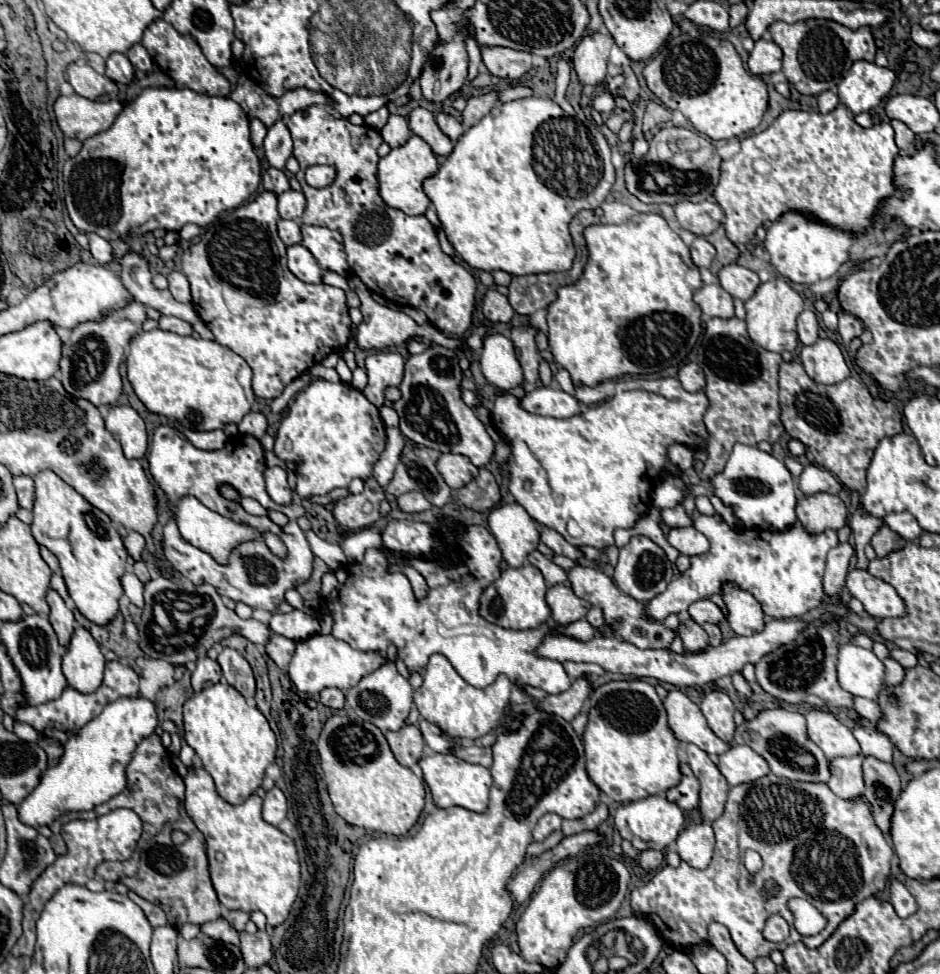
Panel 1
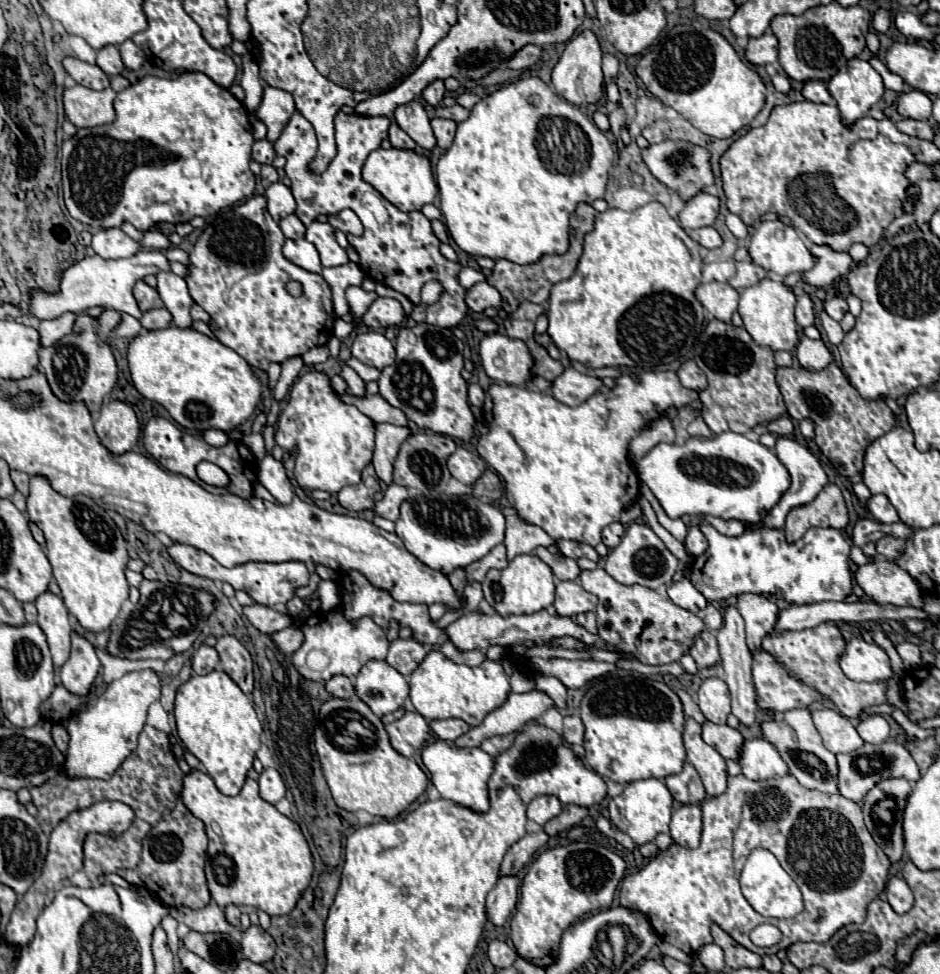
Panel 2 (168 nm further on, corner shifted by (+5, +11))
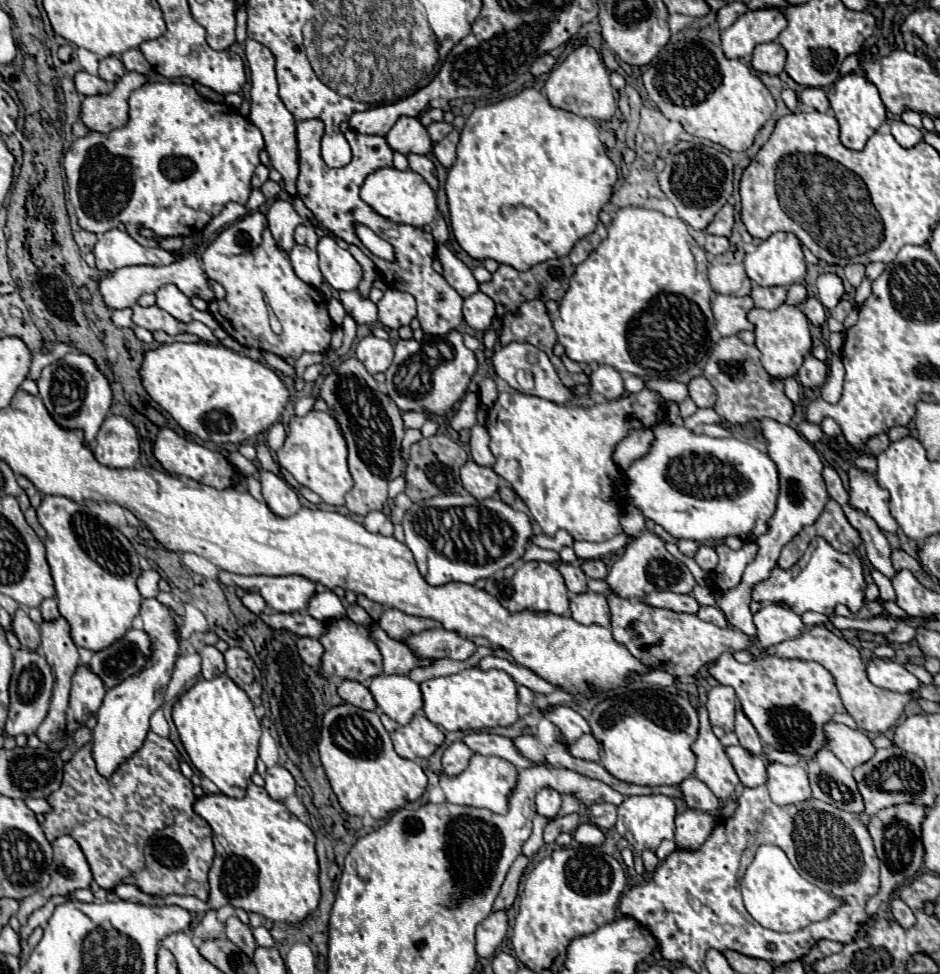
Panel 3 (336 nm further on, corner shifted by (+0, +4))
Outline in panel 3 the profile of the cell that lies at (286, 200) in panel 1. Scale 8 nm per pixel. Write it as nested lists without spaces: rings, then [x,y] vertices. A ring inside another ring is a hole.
[[[276,200],[268,214],[268,228],[272,232],[272,236],[276,238],[276,242],[280,244],[282,250],[290,250],[294,246],[294,228],[298,224],[302,224],[304,220],[298,216],[298,212],[292,208],[292,204],[288,200]]]

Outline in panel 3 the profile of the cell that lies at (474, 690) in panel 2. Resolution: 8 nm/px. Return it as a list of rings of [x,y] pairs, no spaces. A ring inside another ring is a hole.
[[[466,668],[450,676],[438,676],[424,680],[420,684],[422,698],[424,698],[424,716],[444,728],[444,730],[462,730],[462,732],[476,732],[484,728],[496,726],[510,726],[518,718],[518,696],[516,696],[516,682],[502,670],[480,670],[480,668]]]

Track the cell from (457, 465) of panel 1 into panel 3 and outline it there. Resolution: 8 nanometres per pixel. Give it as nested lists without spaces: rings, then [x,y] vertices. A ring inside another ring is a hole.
[[[468,460],[462,470],[460,470],[460,476],[462,476],[462,484],[464,488],[476,498],[476,500],[484,500],[484,498],[490,498],[496,494],[498,490],[498,476],[492,468],[486,468],[486,466],[480,466],[476,464],[474,460]]]

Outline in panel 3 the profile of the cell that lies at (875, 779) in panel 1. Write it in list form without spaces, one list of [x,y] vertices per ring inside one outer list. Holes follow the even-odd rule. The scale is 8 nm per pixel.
[[[904,802],[904,804],[896,804],[896,806],[888,806],[884,810],[880,810],[878,814],[872,816],[870,824],[868,824],[868,832],[874,840],[874,848],[876,854],[880,858],[880,900],[890,900],[892,892],[900,886],[910,882],[922,868],[922,856],[924,856],[924,848],[920,844],[920,824],[924,820],[924,806],[920,804],[912,804],[912,802]],[[874,822],[880,822],[884,826],[874,826]]]

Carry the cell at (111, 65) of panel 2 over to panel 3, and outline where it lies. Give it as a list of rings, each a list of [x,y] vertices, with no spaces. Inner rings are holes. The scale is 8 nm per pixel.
[[[108,56],[100,60],[100,78],[106,82],[116,82],[126,74],[126,68],[118,56]]]

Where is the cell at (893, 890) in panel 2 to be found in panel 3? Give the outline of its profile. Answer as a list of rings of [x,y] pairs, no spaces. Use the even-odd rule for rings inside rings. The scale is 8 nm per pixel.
[[[898,896],[892,898],[892,902],[890,902],[890,910],[892,910],[894,920],[896,920],[902,928],[910,928],[910,926],[916,924],[916,916],[914,916],[914,912],[912,912],[912,910],[908,908],[908,904],[902,902]]]

